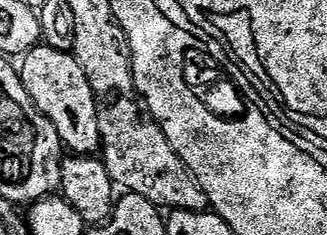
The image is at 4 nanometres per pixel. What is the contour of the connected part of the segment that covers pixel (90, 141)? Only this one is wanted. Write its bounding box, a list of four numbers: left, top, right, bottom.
[18,44,100,155]

